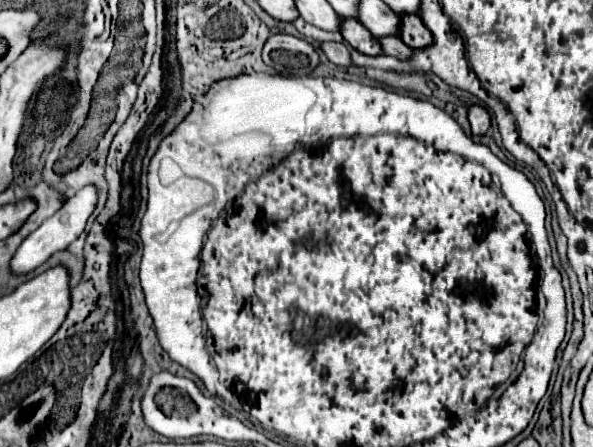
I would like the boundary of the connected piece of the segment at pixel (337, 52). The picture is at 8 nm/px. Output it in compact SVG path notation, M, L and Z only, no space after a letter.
M324 43L322 49L324 49L324 53L328 55L328 59L334 65L338 65L338 67L350 67L350 65L354 65L344 43Z

